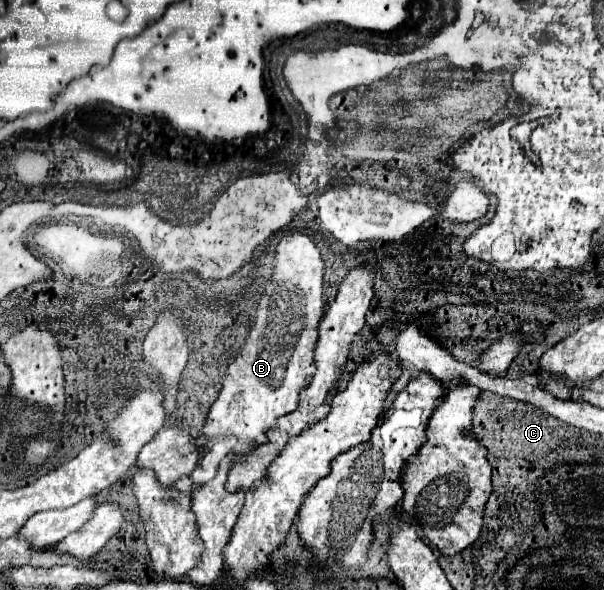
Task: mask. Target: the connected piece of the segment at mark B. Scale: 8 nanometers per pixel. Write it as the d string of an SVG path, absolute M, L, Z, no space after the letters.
M291 232L279 240L273 274L257 304L255 322L239 356L229 364L223 388L207 416L203 428L207 444L203 458L191 474L195 480L193 490L215 476L227 452L235 452L239 458L253 446L267 442L265 432L273 428L283 414L297 408L299 392L307 388L307 380L315 374L313 348L317 342L317 324L325 314L323 274L323 258L307 234Z

